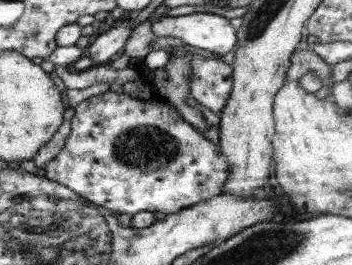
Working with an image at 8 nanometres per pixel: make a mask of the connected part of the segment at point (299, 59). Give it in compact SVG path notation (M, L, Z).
M304 47L295 51L290 58L287 82L299 82L300 78L308 72L314 72L318 76L318 80L322 82L322 87L331 84L333 66L328 65L319 55Z

